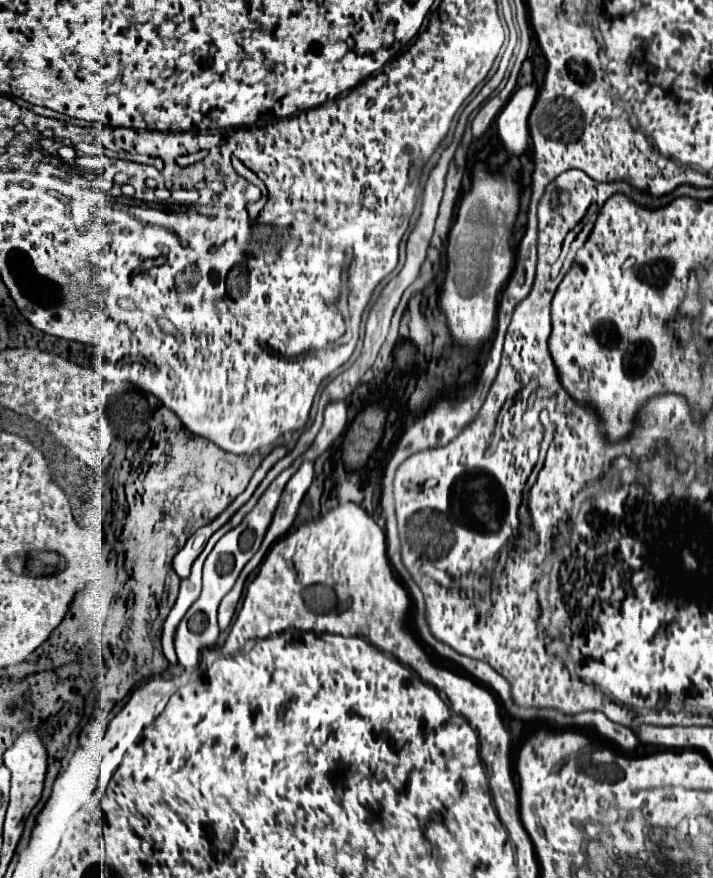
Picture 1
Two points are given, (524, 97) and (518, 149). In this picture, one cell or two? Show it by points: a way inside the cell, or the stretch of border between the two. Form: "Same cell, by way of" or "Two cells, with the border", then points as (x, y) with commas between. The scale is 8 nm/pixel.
Same cell, by way of (521, 123)

